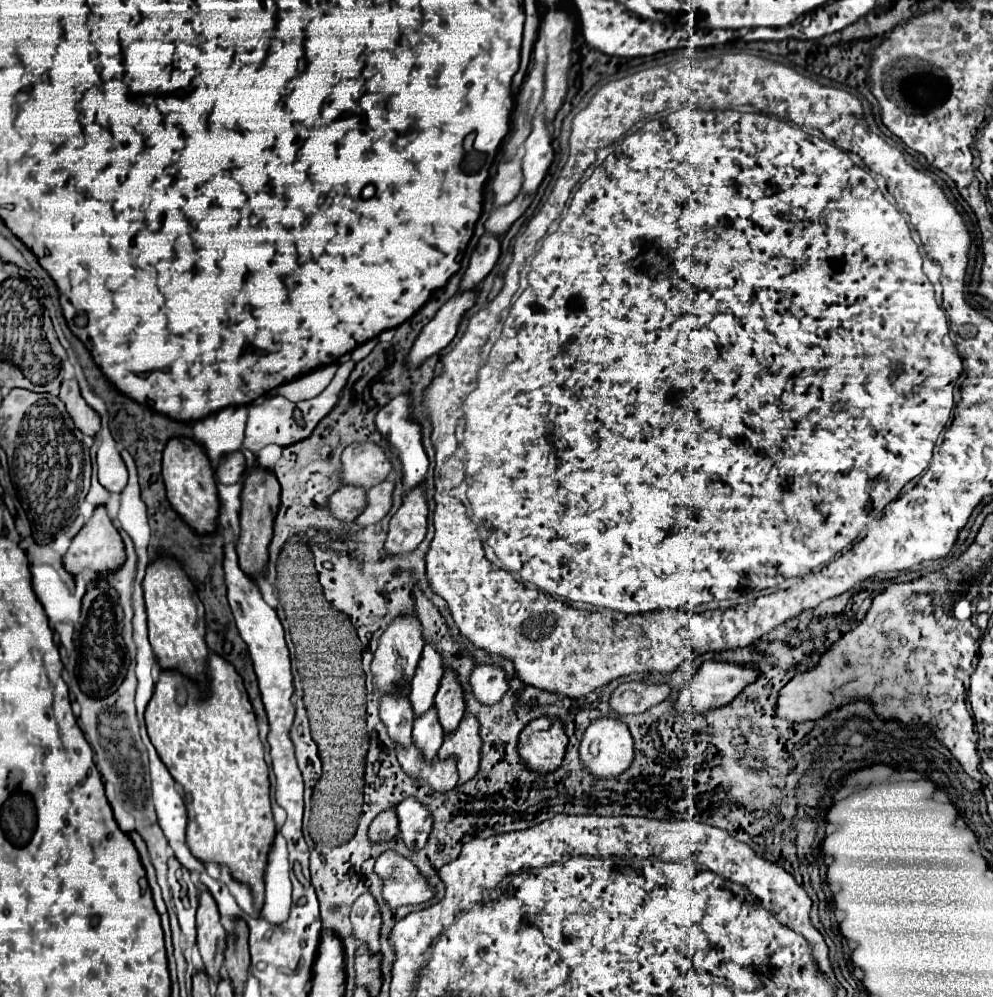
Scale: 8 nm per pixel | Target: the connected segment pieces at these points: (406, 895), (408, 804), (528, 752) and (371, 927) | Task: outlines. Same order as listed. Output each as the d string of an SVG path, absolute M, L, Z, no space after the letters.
M385 851L377 863L375 873L383 881L383 899L389 909L401 905L419 905L433 897L433 889L417 867L395 851Z
M413 797L401 801L397 807L397 817L399 817L399 837L411 851L419 851L425 847L427 837L431 833L433 819L429 811Z
M535 719L519 735L519 757L539 775L547 775L561 765L565 747L567 735L557 719Z
M365 893L351 907L351 925L353 937L359 943L367 943L371 953L379 953L379 931L381 931L381 915L375 899Z

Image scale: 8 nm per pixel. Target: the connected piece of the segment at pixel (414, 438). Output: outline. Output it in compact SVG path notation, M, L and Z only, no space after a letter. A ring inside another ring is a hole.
M399 395L395 397L393 401L389 401L383 409L379 409L379 413L375 415L375 427L377 431L381 433L381 437L385 437L389 441L389 445L397 451L397 457L401 461L401 471L403 471L403 489L405 493L413 491L415 487L419 487L427 475L427 467L429 467L429 461L427 461L427 455L423 451L423 445L421 445L421 427L409 419L409 397L407 395Z

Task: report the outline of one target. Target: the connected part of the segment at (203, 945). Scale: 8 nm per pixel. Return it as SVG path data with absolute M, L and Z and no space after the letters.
M205 889L199 893L199 909L197 909L197 947L205 963L205 971L215 981L221 979L219 969L223 963L225 951L225 929L219 921L219 909L211 893Z

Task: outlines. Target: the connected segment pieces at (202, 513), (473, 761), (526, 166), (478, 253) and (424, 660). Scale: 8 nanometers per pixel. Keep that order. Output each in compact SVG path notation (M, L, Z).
M173 437L163 449L163 479L167 487L169 503L183 515L185 523L191 525L197 533L211 533L219 515L217 483L211 461L195 441L189 437Z
M467 717L461 721L459 729L455 733L445 735L445 741L437 753L439 759L455 759L459 769L459 785L467 783L477 773L477 759L481 749L481 737L479 737L479 723L475 717Z
M537 115L533 119L533 131L527 137L523 149L525 149L525 155L521 159L521 171L523 171L521 195L533 195L553 161L551 135L543 121L543 115Z
M485 233L479 239L479 243L471 255L471 263L461 279L459 291L473 291L489 275L489 271L495 267L497 259L499 259L499 239Z
M425 645L415 677L411 681L411 693L409 693L409 701L415 717L421 717L433 707L433 699L441 677L443 677L441 655L435 651L433 645Z

